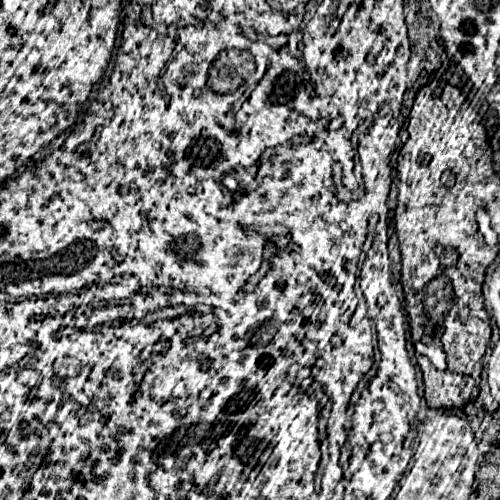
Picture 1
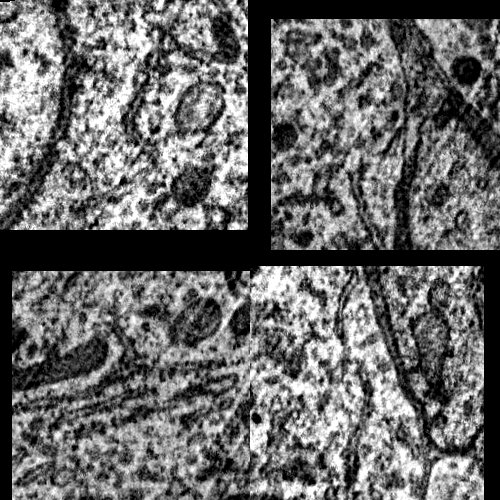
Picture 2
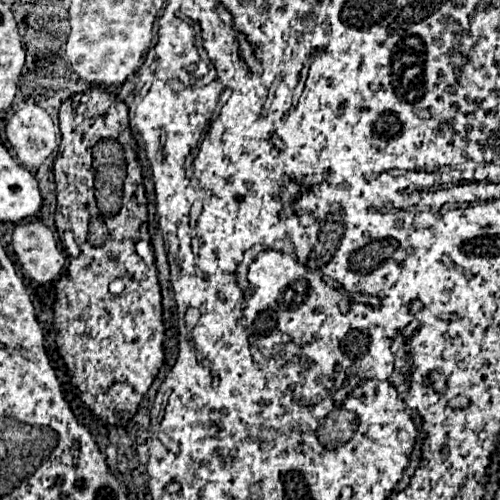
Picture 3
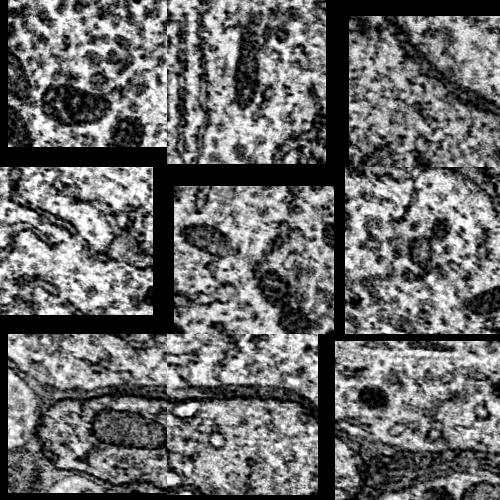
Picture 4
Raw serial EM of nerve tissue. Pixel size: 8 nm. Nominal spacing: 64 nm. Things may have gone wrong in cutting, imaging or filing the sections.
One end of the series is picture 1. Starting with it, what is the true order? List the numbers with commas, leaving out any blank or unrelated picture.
1, 2, 3, 4

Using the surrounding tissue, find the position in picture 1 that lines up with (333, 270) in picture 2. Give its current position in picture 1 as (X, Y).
(358, 227)

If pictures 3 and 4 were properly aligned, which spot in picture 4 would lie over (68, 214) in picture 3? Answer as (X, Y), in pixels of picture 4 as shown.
(164, 476)

